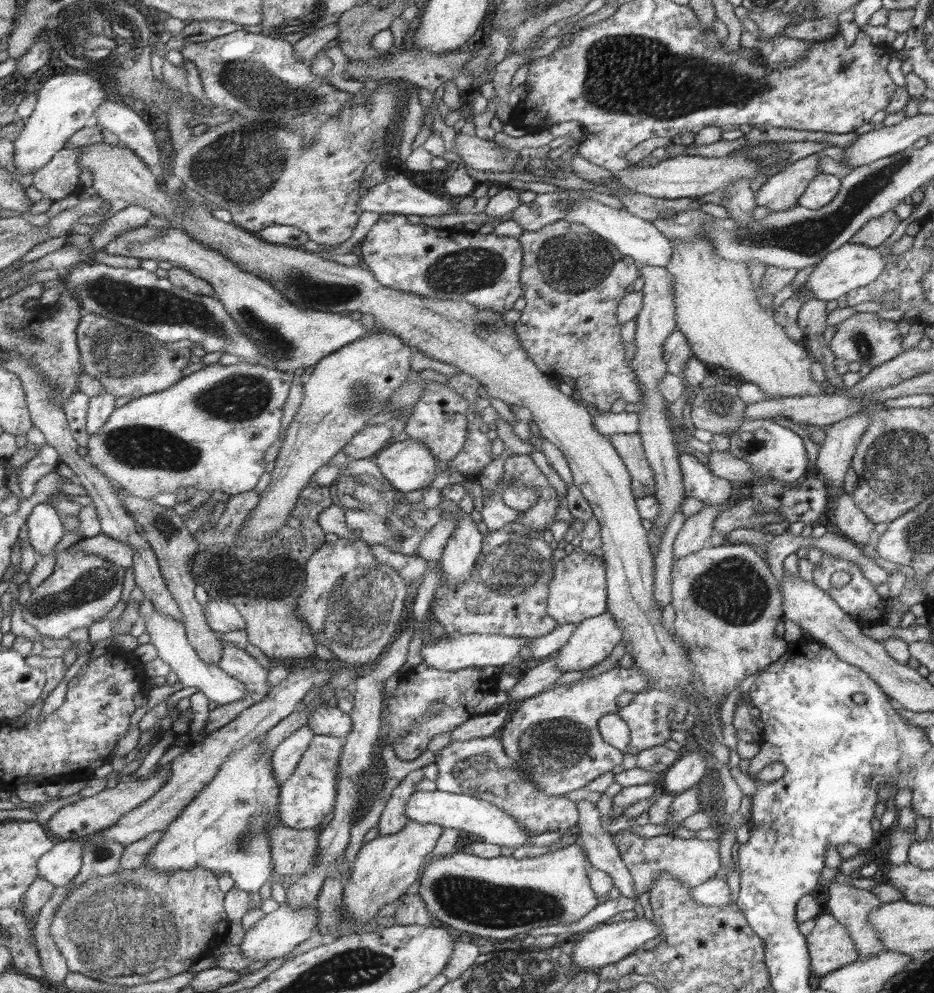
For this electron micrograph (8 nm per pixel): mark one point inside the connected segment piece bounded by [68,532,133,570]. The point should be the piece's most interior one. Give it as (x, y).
(105, 546)

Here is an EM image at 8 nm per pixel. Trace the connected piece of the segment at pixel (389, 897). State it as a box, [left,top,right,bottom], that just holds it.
[343,820,443,926]

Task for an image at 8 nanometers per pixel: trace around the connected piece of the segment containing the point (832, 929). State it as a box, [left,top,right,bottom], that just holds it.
[808,911,860,976]

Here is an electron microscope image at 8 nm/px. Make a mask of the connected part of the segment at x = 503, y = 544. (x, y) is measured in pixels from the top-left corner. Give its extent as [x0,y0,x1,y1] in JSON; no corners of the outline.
[429,529,558,638]

